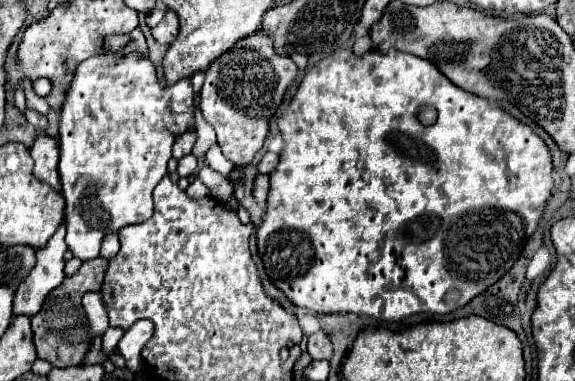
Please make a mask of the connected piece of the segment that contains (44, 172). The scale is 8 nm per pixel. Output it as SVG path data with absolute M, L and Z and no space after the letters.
M39 133L33 147L29 149L31 151L31 157L35 161L35 167L33 167L33 175L53 187L57 193L61 191L61 179L57 177L57 161L59 161L59 145L47 137L45 133Z

